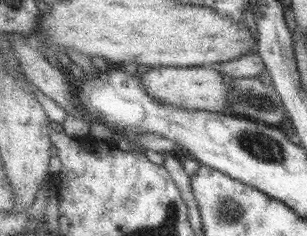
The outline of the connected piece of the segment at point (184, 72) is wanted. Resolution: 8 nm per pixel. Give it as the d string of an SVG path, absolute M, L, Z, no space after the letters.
M212 66L203 67L162 67L149 69L140 75L140 84L145 93L154 99L170 105L173 109L189 111L220 112L226 104L228 85L223 81L223 75L215 72Z

